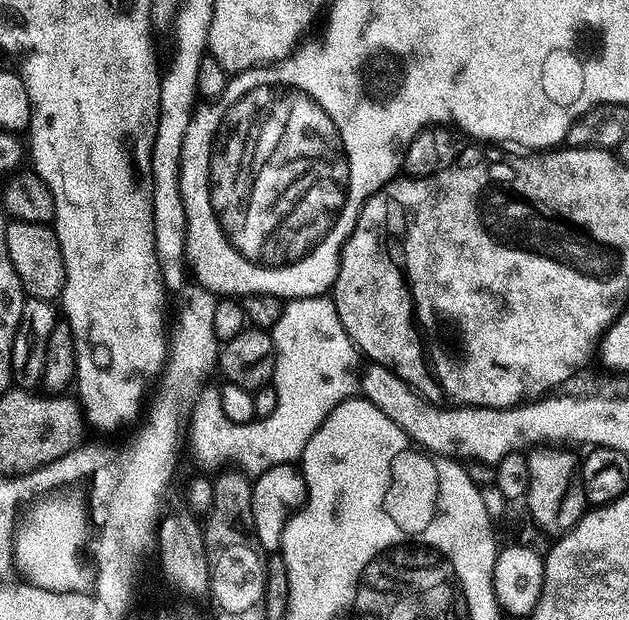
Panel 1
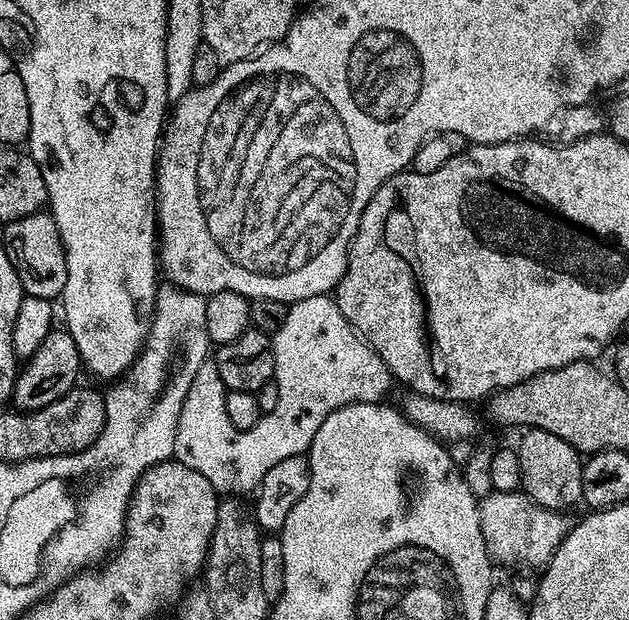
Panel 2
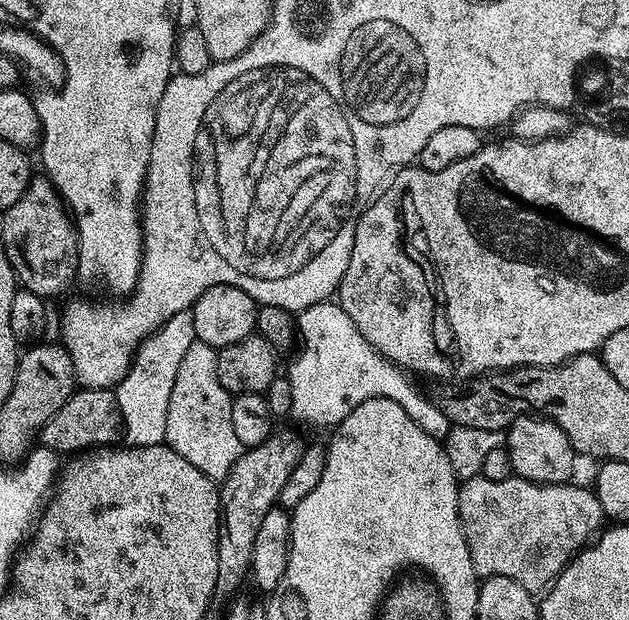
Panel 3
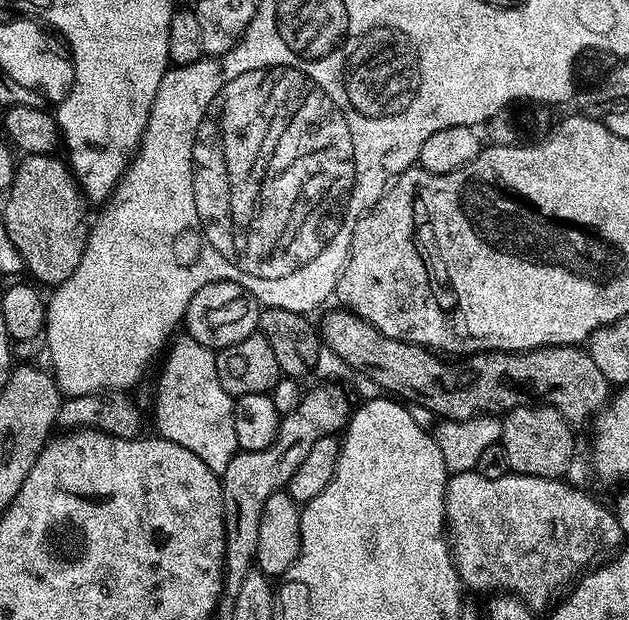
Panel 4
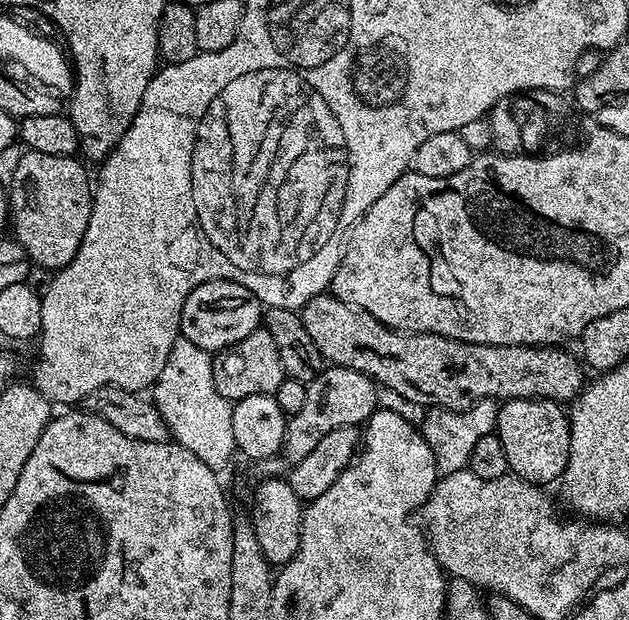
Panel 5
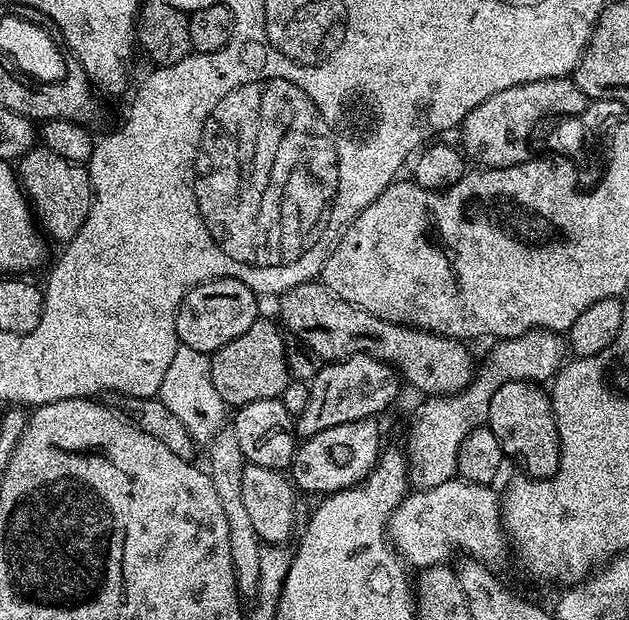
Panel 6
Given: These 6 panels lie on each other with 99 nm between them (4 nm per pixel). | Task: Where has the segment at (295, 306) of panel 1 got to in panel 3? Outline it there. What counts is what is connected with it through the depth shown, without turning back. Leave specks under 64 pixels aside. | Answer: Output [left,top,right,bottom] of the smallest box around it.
[164,302,453,482]

